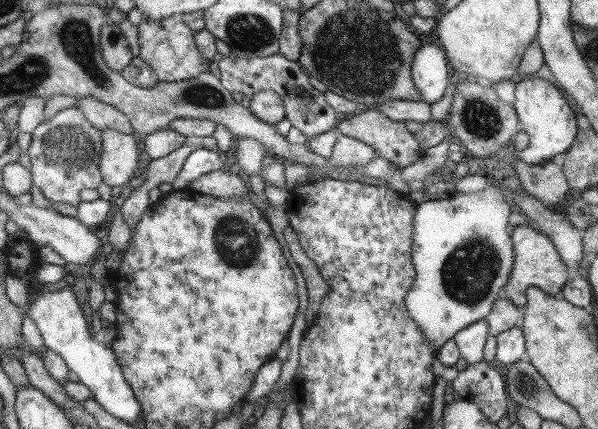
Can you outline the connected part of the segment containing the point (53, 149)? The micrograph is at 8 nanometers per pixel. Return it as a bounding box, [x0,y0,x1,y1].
[28,107,103,208]

